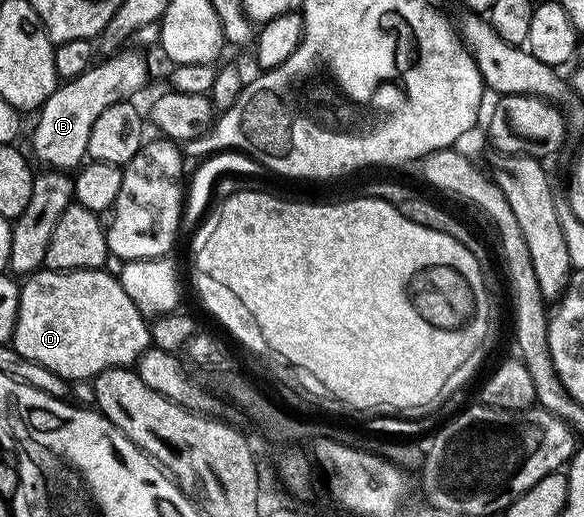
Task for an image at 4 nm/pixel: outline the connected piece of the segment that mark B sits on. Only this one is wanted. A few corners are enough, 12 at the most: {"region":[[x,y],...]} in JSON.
{"region":[[127,47],[60,84],[35,153],[74,170],[101,111],[134,98],[147,61]]}

